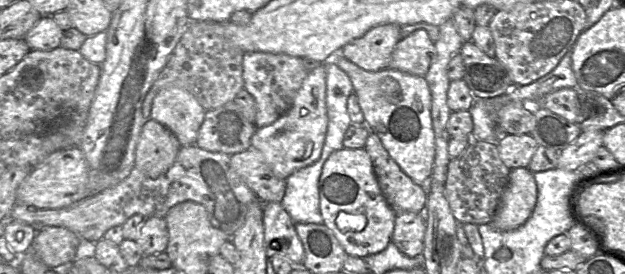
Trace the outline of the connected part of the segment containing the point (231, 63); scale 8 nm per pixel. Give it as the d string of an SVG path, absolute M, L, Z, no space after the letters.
M190 21L144 98L142 114L146 121L150 119L155 96L164 88L177 87L188 91L206 111L233 101L238 92L244 88L244 52L225 37L221 23L223 22Z

